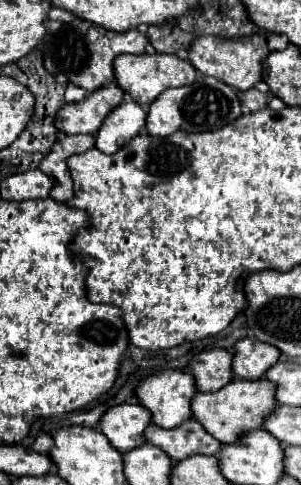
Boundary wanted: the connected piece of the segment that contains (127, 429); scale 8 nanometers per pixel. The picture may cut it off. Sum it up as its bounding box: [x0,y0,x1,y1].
[97,403,151,451]

